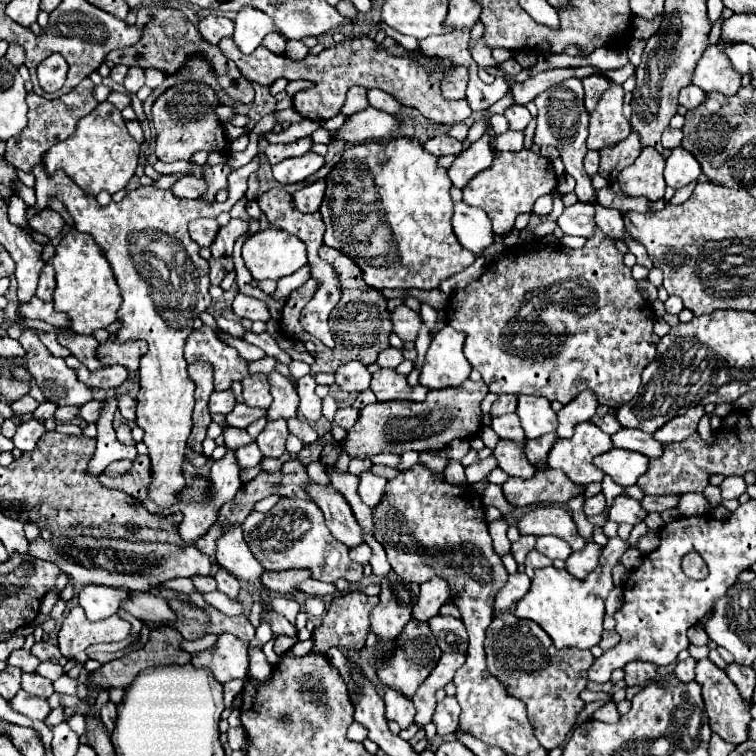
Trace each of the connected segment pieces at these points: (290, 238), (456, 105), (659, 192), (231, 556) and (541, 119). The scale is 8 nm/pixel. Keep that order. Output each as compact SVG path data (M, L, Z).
M265 229L247 237L243 243L243 259L253 279L277 281L307 263L307 247L287 231Z
M361 35L357 39L351 41L343 41L337 43L329 49L323 49L319 55L307 55L303 61L291 61L285 55L275 55L269 49L265 49L263 45L257 47L257 51L243 55L231 37L223 39L219 43L219 49L225 57L229 57L231 61L235 61L235 65L239 67L239 71L245 75L245 79L261 83L261 85L271 85L275 83L279 77L285 77L289 81L293 79L309 79L315 83L315 87L307 89L307 91L299 91L293 99L293 107L295 111L305 117L305 119L317 119L317 121L327 121L331 117L335 117L343 103L345 103L345 95L349 91L349 87L353 85L361 85L365 89L381 89L385 93L391 93L393 97L397 97L405 107L415 107L423 117L435 121L435 123L445 123L445 125L455 125L465 121L467 117L471 117L471 109L467 99L461 101L447 101L441 97L439 91L439 81L443 77L441 69L435 69L431 73L427 73L417 61L409 59L409 55L403 57L393 57L387 55L385 49L379 49L375 41L371 41L367 35Z
M643 147L635 163L619 173L617 183L621 185L625 195L631 197L643 195L649 201L657 201L665 193L663 169L665 169L665 157L657 153L653 147Z
M239 525L229 527L229 531L217 539L217 563L231 575L253 585L259 583L259 575L265 571L249 551Z
M567 79L555 87L549 87L547 91L543 91L543 95L537 95L533 101L539 109L537 115L537 129L535 129L535 137L533 143L537 145L555 145L561 151L561 159L565 163L565 171L569 175L573 175L573 179L577 181L575 193L579 197L579 201L595 201L595 191L591 185L591 177L585 173L583 169L583 159L587 153L587 123L589 123L589 113L583 105L583 83L581 79Z

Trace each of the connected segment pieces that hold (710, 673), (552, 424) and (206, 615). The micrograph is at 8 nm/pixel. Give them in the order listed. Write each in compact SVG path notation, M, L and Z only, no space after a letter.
M701 659L695 667L695 681L701 685L703 689L703 701L705 701L705 709L709 715L709 725L713 729L713 733L717 733L721 739L739 745L743 741L749 739L747 731L749 731L749 723L751 723L751 703L747 703L741 695L739 689L735 687L735 683L731 683L731 679L727 679L727 673L723 669L719 669L715 663L711 663L709 659Z
M519 395L517 415L527 439L537 439L557 429L557 415L551 409L551 401L537 395Z
M195 591L189 595L189 599L197 605L197 609L191 609L185 603L179 601L169 601L171 609L179 615L177 623L173 625L187 641L201 639L205 633L231 633L243 639L243 643L249 643L255 637L255 627L247 621L245 615L241 617L227 617L221 611L209 607L203 601L203 595Z

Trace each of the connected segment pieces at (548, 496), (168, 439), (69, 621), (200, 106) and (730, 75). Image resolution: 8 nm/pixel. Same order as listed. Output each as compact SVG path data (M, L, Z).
M559 469L537 471L533 479L509 477L503 485L505 499L515 507L531 503L567 503L573 495L583 493L583 487L571 483Z
M259 157L251 159L243 169L233 169L229 175L229 197L225 203L216 202L213 209L209 209L205 203L197 199L179 199L171 191L161 191L155 187L139 187L131 191L121 203L111 201L107 207L101 207L95 197L87 195L83 189L79 189L67 175L65 171L55 171L49 175L43 167L43 163L35 165L31 169L35 177L35 195L37 203L35 209L45 209L51 205L51 199L59 199L67 213L73 217L75 227L83 233L89 233L105 251L107 261L113 267L117 285L121 289L122 303L117 311L117 319L121 321L121 327L117 333L113 333L113 341L131 341L131 339L145 339L149 345L149 351L141 359L141 391L137 395L137 425L145 431L143 443L149 449L151 457L151 491L149 497L159 505L159 507L171 507L177 501L179 491L185 487L185 479L181 475L181 463L183 463L183 447L187 447L187 437L191 431L191 411L193 411L193 391L195 385L187 375L187 361L183 359L183 347L187 343L187 335L193 331L193 321L207 311L211 305L211 295L209 295L209 263L199 255L199 245L189 237L187 225L189 221L198 217L217 217L221 212L229 212L229 209L243 197L247 191L247 179L251 173L259 169L261 161Z
M77 605L71 607L69 613L65 613L61 629L57 633L57 645L65 657L73 657L85 651L89 645L123 641L129 635L131 635L129 621L115 615L113 619L91 623L87 621L85 611Z
M183 81L181 85L175 85L167 89L163 95L159 95L151 107L153 127L157 131L157 141L155 141L157 159L173 163L179 159L189 159L191 153L201 149L205 149L207 153L211 151L229 153L229 139L215 113L215 107L219 105L221 103L215 89L201 81Z
M709 45L695 65L693 85L701 87L705 93L717 91L731 97L739 91L741 77L731 69L731 63L723 51L717 45Z

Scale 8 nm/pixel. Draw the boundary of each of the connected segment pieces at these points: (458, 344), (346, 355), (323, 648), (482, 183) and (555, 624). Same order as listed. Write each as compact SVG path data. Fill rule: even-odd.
M449 325L435 335L421 369L421 385L429 389L459 387L469 377L473 367L463 355L463 339L465 335Z
M323 245L319 249L319 255L327 263L331 263L337 273L341 273L343 297L341 297L339 305L331 311L331 317L329 317L329 327L335 337L335 347L329 349L329 347L317 343L315 365L311 367L313 373L335 373L335 369L341 363L347 363L353 359L361 361L363 365L375 363L379 353L385 351L387 347L391 347L389 335L393 333L393 327L391 327L391 317L389 317L389 309L387 309L387 299L377 289L363 283L363 273L361 273L359 265L351 257L343 255L339 249L331 249L331 247Z
M351 591L333 599L327 615L323 617L321 625L313 631L313 653L327 655L331 647L339 647L345 651L361 651L365 647L365 639L369 635L369 615L373 607L379 603L377 597L369 597L363 591Z
M493 147L493 151L495 163L491 163L487 171L481 171L471 179L471 183L467 183L467 187L463 189L463 201L471 207L483 209L493 223L493 233L501 235L513 227L517 215L531 213L539 197L553 193L559 185L559 179L553 171L551 161L543 155L535 155L531 149L503 153Z
M621 537L609 539L607 547L603 549L599 567L591 571L585 579L571 577L565 569L545 567L535 571L535 577L531 581L531 591L517 603L515 615L523 619L535 621L551 639L557 649L563 647L577 647L577 649L591 649L601 641L603 635L603 617L605 617L605 599L611 593L613 579L611 569L619 563L619 557L631 547L629 541L623 541Z

